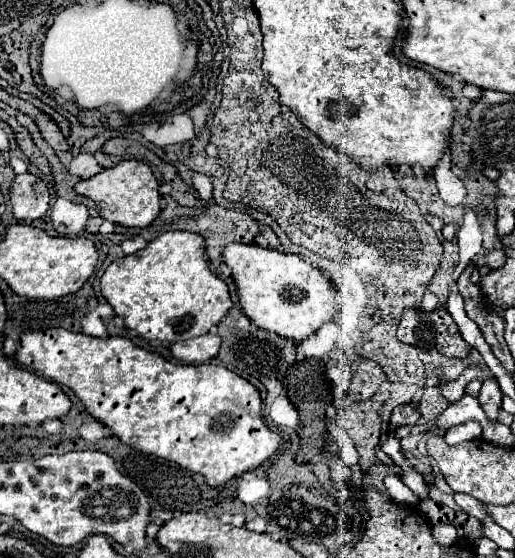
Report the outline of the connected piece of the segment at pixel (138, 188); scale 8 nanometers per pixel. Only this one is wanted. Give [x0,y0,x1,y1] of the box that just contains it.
[75,160,161,228]

